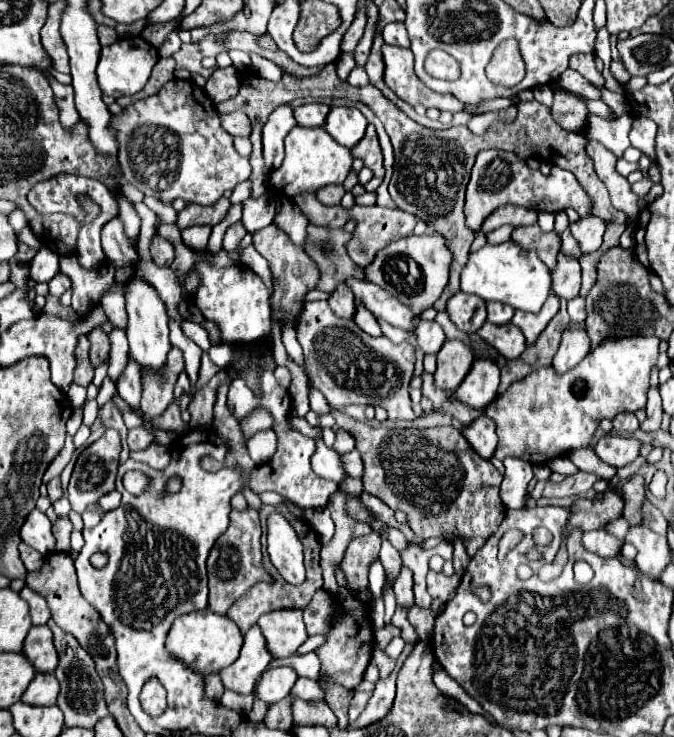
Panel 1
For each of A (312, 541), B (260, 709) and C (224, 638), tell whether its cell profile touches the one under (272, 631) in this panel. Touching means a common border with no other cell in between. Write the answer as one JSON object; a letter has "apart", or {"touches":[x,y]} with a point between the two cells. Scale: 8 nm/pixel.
{"A":{"touches":[278,609]},"B":"apart","C":"apart"}

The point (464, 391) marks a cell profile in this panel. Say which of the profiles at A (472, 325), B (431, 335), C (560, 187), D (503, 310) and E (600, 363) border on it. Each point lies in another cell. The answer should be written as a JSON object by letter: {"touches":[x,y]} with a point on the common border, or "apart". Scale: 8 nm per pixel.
{"A":"apart","B":"apart","C":"apart","D":"apart","E":{"touches":[491,401]}}

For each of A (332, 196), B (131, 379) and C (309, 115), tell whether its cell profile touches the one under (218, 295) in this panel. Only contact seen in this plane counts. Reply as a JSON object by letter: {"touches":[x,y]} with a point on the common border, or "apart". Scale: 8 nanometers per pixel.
{"A":"apart","B":"apart","C":"apart"}

